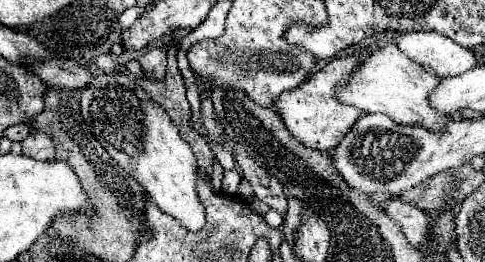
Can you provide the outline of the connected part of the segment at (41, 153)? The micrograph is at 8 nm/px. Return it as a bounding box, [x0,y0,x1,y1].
[22,133,56,161]

